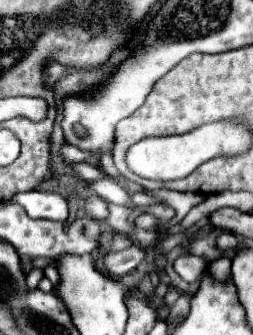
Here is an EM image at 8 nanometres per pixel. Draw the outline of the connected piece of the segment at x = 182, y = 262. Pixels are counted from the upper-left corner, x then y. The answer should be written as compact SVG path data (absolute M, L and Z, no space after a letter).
M184 254L178 256L174 260L174 270L180 274L182 280L186 282L194 282L204 274L207 268L207 261L200 256L192 256L192 254Z

